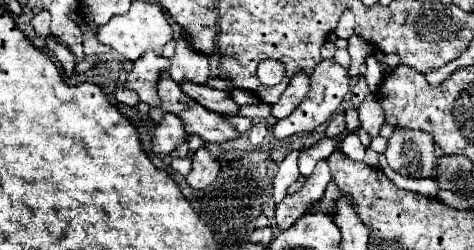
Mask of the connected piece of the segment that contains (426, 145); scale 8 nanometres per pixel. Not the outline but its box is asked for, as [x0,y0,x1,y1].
[384,129,436,179]

